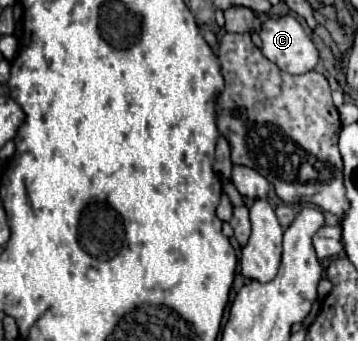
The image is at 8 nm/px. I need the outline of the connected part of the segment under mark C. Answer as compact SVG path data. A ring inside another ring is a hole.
M268 18L258 34L262 38L262 54L280 70L306 74L318 64L318 50L296 18Z

